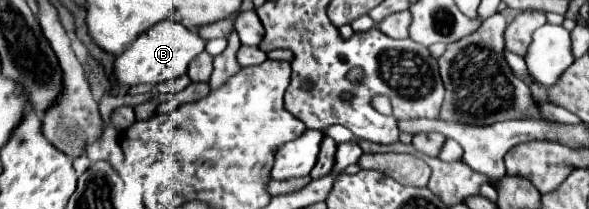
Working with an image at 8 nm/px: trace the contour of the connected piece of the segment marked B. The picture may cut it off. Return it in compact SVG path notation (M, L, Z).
M163 21L145 31L135 39L135 43L123 51L115 61L115 77L123 85L139 85L139 83L163 83L169 79L177 79L187 71L187 65L205 49L205 41L197 35L197 31L191 31L175 21Z

